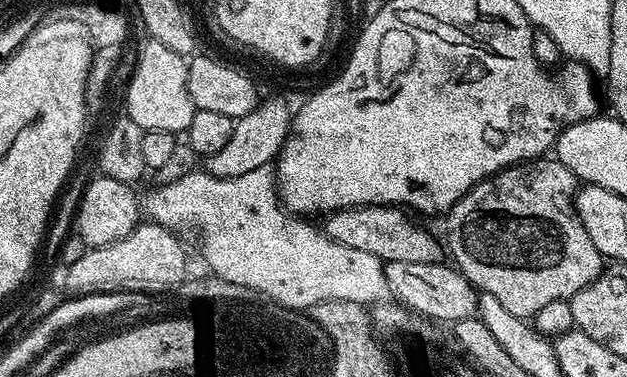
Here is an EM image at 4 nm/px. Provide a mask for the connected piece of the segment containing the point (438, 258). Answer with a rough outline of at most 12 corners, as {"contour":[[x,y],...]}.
{"contour":[[398,205],[325,216],[332,241],[383,264],[443,262],[439,236]]}

